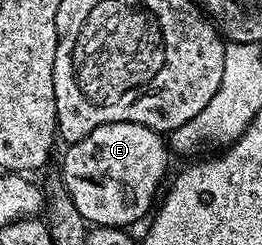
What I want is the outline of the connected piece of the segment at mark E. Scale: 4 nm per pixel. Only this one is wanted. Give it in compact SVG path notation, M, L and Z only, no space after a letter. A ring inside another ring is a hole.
M114 122L98 126L65 149L62 188L78 206L78 214L85 222L92 226L132 226L128 224L149 215L152 195L170 157L169 145L161 133L134 122Z

